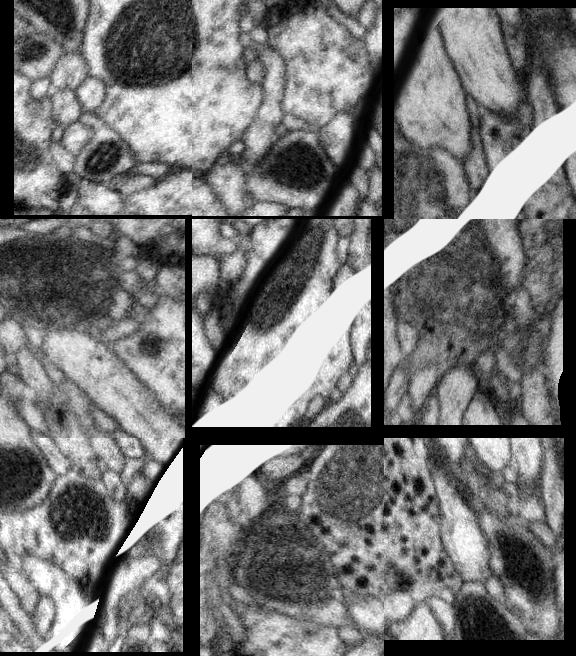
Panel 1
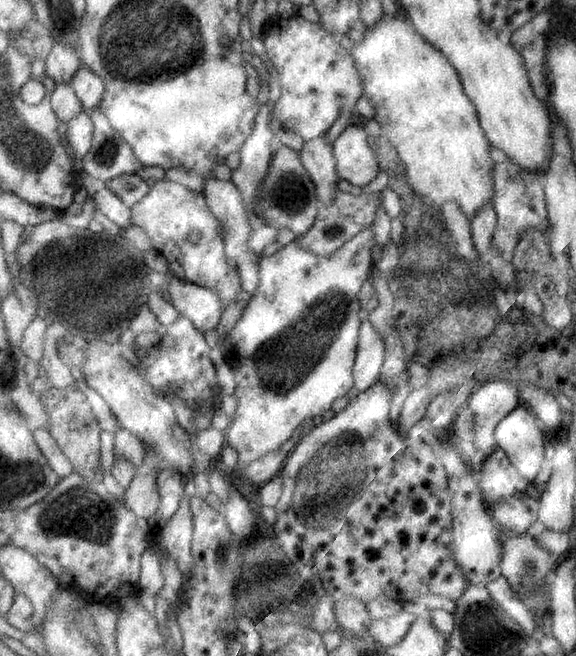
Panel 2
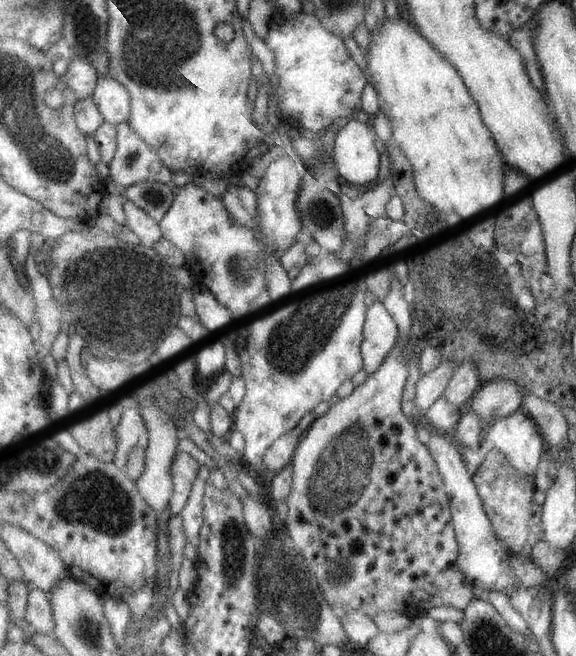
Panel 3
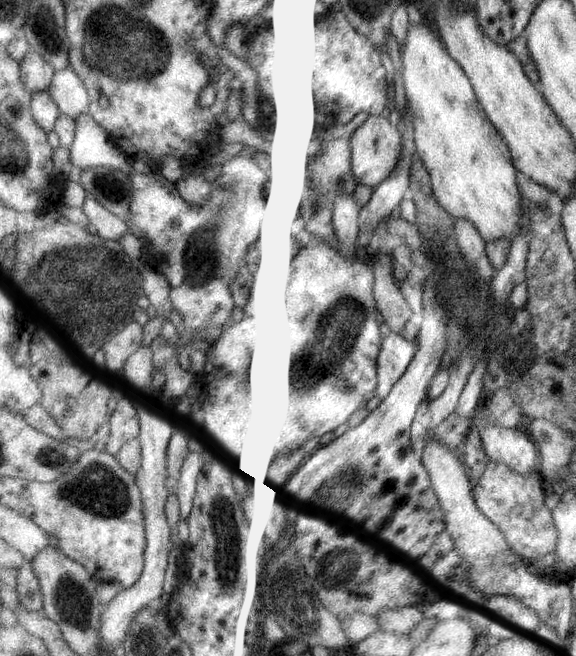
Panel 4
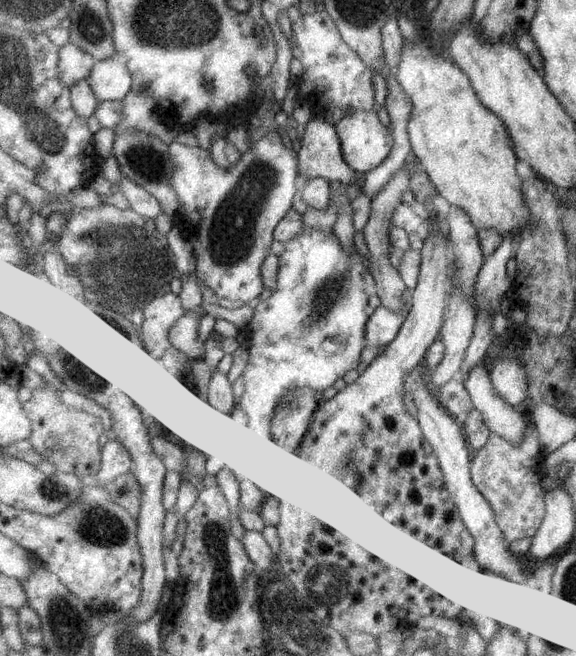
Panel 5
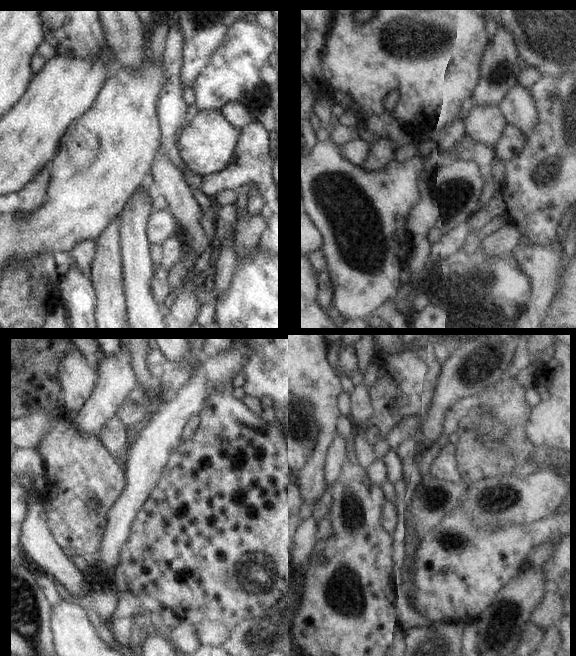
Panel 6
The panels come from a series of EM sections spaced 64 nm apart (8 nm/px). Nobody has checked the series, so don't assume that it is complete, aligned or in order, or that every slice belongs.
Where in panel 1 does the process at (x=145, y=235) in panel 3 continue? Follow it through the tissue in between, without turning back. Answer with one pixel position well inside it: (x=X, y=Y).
(x=107, y=203)

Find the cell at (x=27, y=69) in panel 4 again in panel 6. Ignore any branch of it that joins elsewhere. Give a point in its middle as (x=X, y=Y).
(x=517, y=109)

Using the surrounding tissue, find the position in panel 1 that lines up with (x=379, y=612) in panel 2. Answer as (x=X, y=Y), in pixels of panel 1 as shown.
(x=384, y=594)

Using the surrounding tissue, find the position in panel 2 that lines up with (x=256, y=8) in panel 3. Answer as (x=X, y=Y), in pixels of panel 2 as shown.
(x=258, y=17)

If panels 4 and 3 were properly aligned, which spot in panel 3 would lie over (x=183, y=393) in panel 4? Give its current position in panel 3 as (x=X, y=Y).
(x=222, y=362)

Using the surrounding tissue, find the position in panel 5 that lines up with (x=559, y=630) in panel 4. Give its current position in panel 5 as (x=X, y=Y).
(x=521, y=643)

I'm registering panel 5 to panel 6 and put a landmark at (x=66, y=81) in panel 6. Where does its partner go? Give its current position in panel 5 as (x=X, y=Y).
(x=503, y=78)

